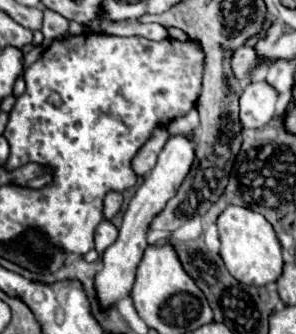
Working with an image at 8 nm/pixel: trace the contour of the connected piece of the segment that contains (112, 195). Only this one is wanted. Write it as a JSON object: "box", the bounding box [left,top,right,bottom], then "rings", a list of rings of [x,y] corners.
{"box":[103,190,123,220],"rings":[[[115,190],[107,192],[107,196],[105,196],[105,210],[103,210],[103,214],[105,214],[107,220],[111,220],[111,218],[119,212],[119,208],[121,208],[121,200],[123,200],[121,192],[115,192]]]}

